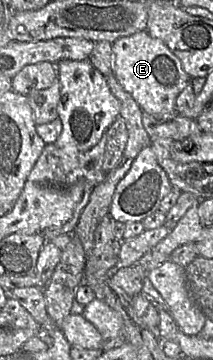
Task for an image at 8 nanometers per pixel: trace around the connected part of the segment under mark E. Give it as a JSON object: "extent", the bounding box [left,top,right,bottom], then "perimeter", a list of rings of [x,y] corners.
{"extent":[112,30,191,118],"perimeter":[[[146,30],[120,37],[112,43],[112,62],[116,80],[134,98],[143,112],[161,118],[171,118],[177,114],[175,100],[191,78],[182,68],[180,59],[162,40],[150,36]]]}

